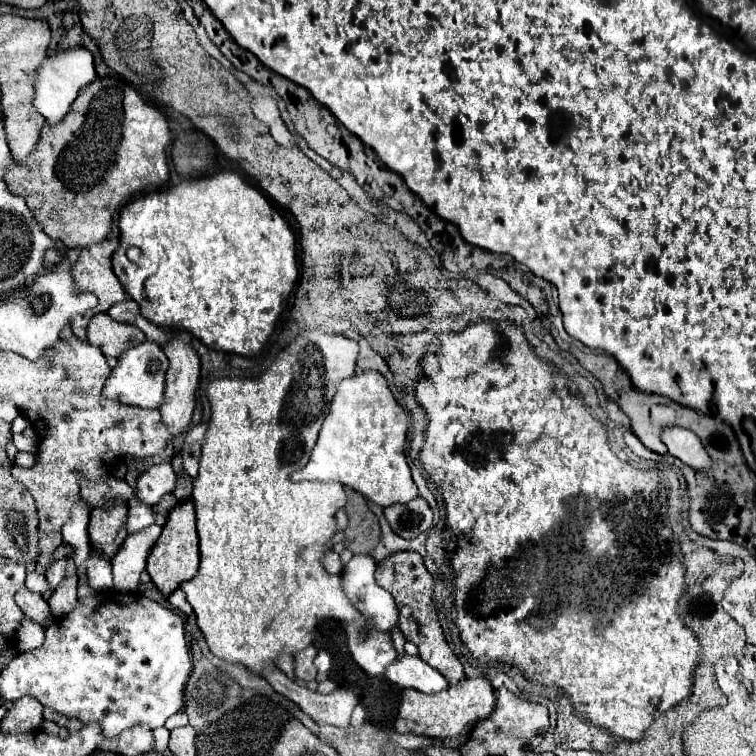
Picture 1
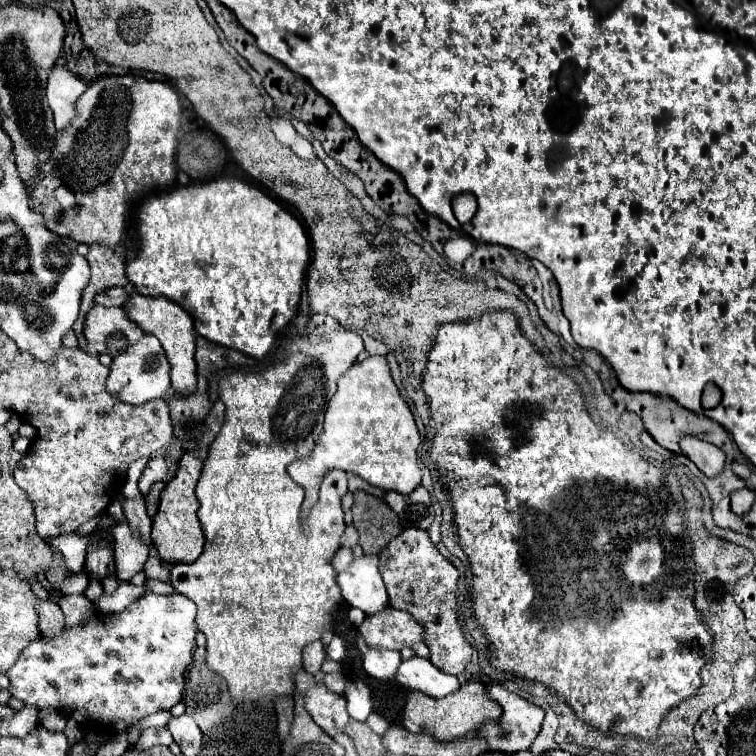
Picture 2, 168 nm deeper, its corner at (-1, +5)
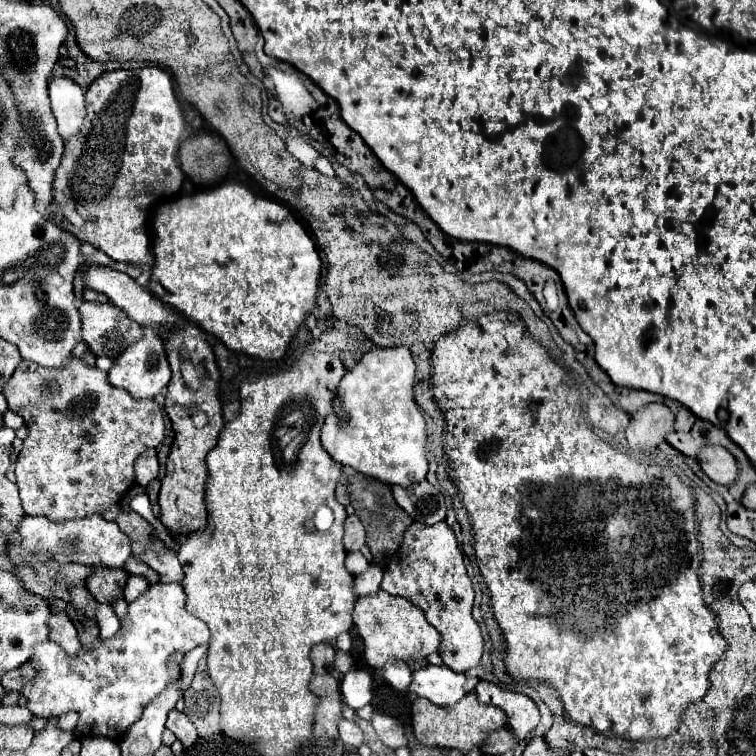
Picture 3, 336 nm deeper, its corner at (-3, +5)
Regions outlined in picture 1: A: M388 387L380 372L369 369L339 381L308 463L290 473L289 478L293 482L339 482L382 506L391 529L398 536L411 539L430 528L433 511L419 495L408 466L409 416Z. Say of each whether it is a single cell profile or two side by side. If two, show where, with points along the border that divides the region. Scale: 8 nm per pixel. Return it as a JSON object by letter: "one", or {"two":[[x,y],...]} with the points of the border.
{"A":{"two":[[419,495],[403,503],[391,503],[384,508]]}}

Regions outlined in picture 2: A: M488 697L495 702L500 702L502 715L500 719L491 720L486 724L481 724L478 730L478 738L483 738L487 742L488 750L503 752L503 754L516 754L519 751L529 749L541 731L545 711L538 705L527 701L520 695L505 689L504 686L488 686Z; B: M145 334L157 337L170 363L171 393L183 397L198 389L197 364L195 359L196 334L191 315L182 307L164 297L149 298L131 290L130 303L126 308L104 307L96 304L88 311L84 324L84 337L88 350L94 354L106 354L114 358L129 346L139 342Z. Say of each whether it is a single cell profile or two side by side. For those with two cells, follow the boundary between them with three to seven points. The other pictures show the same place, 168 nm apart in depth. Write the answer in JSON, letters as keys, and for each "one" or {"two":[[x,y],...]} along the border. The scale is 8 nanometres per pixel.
{"A":"one","B":{"two":[[126,308],[126,314],[146,333]]}}

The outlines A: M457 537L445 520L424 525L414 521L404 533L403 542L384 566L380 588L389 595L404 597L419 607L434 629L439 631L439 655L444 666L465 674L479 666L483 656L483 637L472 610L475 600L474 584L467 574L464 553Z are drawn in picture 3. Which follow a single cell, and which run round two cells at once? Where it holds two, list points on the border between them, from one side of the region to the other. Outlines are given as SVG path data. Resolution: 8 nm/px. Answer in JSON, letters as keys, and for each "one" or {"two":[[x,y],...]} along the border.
{"A":"one"}

